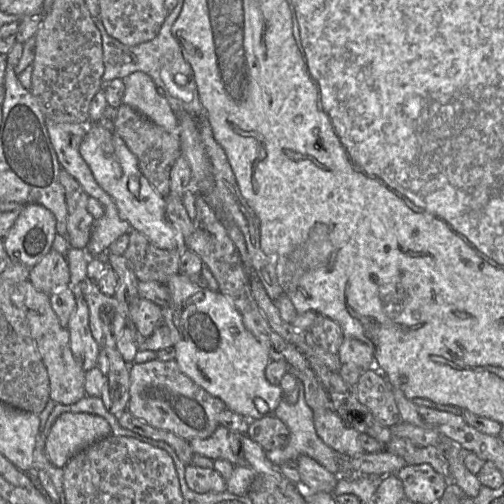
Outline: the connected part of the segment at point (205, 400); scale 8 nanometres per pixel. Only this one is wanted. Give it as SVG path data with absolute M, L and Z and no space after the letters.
M151 360L130 366L130 398L127 411L149 425L190 441L208 438L218 428L219 415L227 406L181 372L177 362Z

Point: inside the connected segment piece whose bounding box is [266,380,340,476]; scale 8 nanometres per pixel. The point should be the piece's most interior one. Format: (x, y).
(298, 417)

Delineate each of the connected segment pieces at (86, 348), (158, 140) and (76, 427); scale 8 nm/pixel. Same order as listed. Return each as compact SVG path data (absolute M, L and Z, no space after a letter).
M84 296L75 299L76 308L68 322L70 346L75 360L86 372L98 366L100 346L90 330L89 309Z
M121 104L117 108L113 132L122 138L128 149L135 155L141 173L154 190L166 198L170 194L170 172L176 159L182 155L176 133L170 133L157 126L132 107Z
M63 413L46 438L45 453L53 465L64 468L79 451L110 435L111 427L101 416Z

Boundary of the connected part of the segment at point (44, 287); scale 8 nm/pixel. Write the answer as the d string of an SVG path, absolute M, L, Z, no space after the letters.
M51 249L38 264L30 268L29 281L48 295L69 285L70 272L64 255Z

